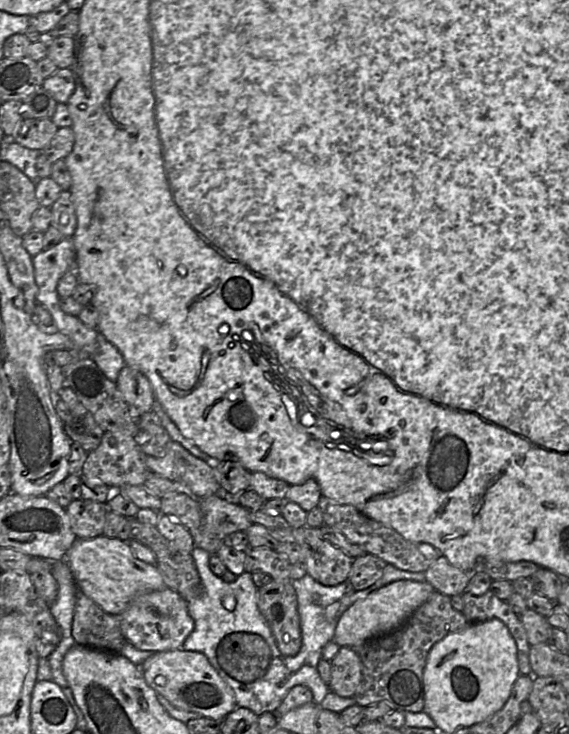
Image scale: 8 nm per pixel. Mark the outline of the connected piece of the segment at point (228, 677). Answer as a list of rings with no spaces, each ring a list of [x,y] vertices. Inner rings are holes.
[[[194,547],[191,554],[202,583],[203,592],[199,597],[188,601],[188,612],[194,621],[194,628],[183,642],[181,649],[203,653],[220,677],[233,690],[237,707],[248,708],[258,716],[264,712],[274,712],[281,705],[290,689],[296,685],[308,687],[313,694],[313,702],[321,704],[330,689],[328,685],[323,682],[319,674],[318,663],[322,658],[323,648],[328,642],[334,639],[335,629],[342,614],[356,601],[365,598],[371,592],[391,582],[398,580],[425,581],[424,572],[402,570],[392,564],[387,564],[385,566],[382,577],[373,585],[364,590],[355,591],[351,596],[345,594],[346,587],[351,584],[349,579],[335,586],[324,586],[308,574],[300,579],[292,580],[292,585],[297,594],[298,613],[300,616],[302,633],[302,646],[296,655],[286,656],[278,649],[272,631],[258,608],[258,588],[252,580],[252,573],[244,571],[241,575],[237,576],[234,582],[227,583],[210,570],[209,558],[211,554],[209,552],[198,547]],[[315,593],[320,595],[319,604],[314,603],[312,600],[312,595]],[[225,595],[234,596],[236,606],[233,611],[228,611],[224,608],[222,599]],[[337,601],[340,602],[337,614],[332,620],[326,620],[326,607]]]

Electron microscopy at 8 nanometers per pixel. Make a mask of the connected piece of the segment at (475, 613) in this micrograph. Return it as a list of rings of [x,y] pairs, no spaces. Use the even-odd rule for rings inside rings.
[[[490,589],[481,596],[465,591],[462,597],[463,614],[468,624],[497,618],[508,627],[517,645],[519,672],[529,675],[532,671],[529,661],[530,644],[520,617],[513,612],[509,604],[499,599]]]

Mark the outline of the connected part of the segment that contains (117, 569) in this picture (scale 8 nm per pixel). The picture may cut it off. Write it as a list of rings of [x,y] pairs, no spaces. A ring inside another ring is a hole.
[[[105,535],[77,539],[68,550],[65,561],[78,589],[111,615],[119,616],[141,594],[166,588],[156,565],[136,558],[128,541]]]

